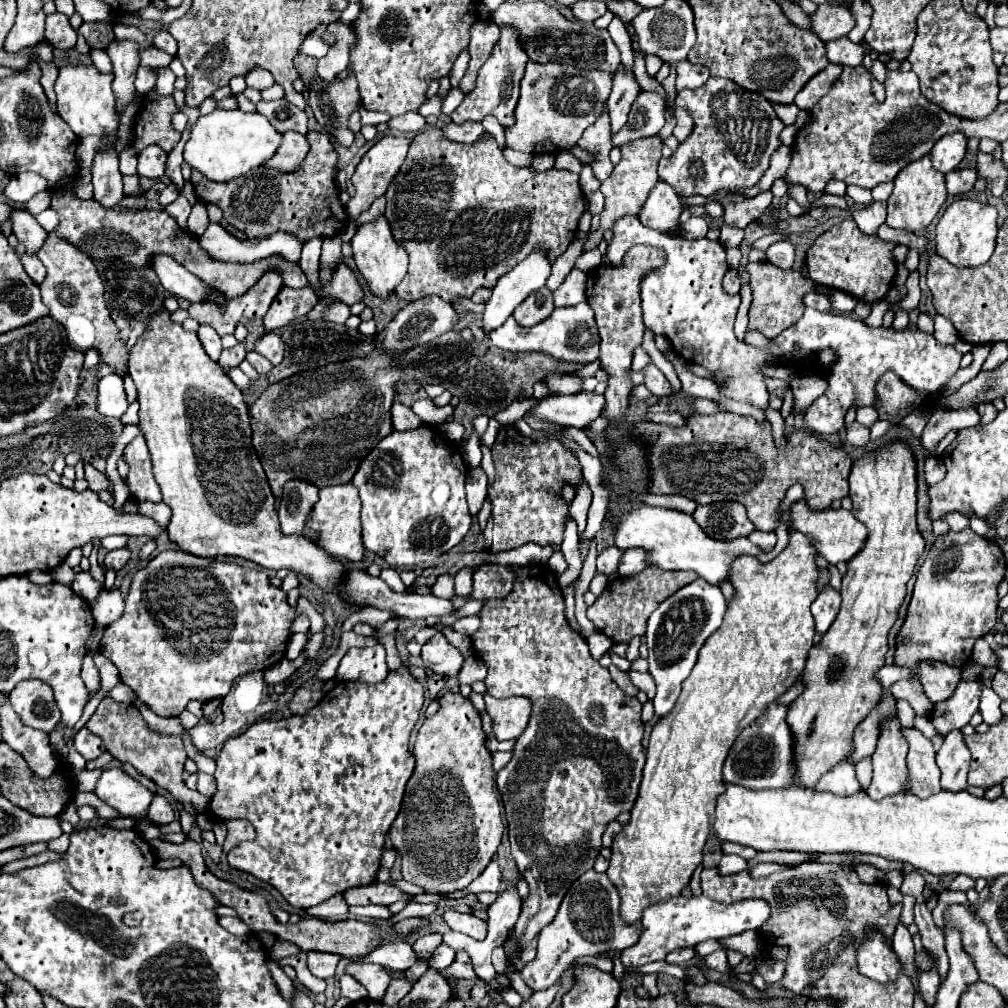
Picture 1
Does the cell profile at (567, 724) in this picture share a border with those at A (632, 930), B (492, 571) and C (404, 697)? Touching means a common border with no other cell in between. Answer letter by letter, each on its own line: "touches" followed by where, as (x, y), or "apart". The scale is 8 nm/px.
A: touches (561, 902)
B: touches (511, 588)
C: apart

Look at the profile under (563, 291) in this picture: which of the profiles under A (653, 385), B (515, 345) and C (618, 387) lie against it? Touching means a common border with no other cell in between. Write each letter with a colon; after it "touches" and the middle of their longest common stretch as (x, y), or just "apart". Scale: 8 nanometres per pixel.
A: apart
B: touches (570, 305)
C: touches (585, 287)

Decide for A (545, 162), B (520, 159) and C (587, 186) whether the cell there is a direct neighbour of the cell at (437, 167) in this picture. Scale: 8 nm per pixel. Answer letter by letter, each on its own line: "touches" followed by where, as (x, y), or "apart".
A: touches (541, 171)
B: touches (512, 163)
C: touches (580, 187)

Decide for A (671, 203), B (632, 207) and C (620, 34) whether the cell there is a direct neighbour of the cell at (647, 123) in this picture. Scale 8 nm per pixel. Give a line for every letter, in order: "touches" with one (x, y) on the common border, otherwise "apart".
A: apart
B: touches (638, 139)
C: apart

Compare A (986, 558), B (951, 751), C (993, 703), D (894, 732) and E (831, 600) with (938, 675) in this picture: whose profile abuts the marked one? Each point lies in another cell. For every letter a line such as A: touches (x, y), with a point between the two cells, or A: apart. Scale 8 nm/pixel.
A: touches (935, 662)
B: apart
C: apart
D: apart
E: apart

